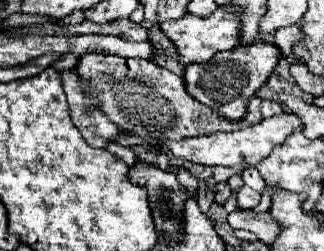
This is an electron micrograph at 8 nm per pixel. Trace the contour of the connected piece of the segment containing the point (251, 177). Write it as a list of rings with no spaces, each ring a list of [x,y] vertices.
[[[248,168],[248,170],[244,170],[244,174],[242,174],[242,180],[244,180],[244,184],[246,186],[250,186],[250,188],[254,188],[256,192],[262,192],[264,190],[264,178],[258,174],[258,170],[256,168]]]

